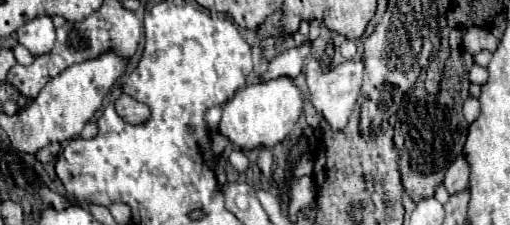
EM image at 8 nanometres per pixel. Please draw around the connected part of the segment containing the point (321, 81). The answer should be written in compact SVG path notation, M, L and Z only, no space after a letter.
M311 58L307 62L305 80L307 80L307 88L309 88L309 102L321 114L321 118L327 120L327 124L331 126L333 132L339 132L347 126L347 120L349 120L349 116L357 104L357 98L359 98L361 76L363 76L363 62L345 60L333 68L327 68L327 72L323 72L321 64L315 58Z

